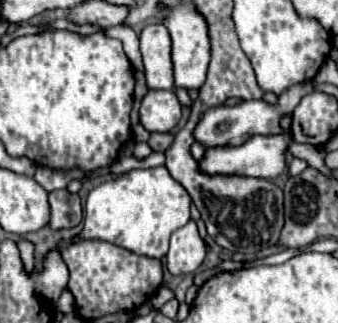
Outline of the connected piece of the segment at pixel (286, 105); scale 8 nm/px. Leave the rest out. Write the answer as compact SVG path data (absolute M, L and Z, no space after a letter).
M303 82L303 84L295 84L293 88L289 88L287 92L283 92L275 104L269 104L265 100L247 100L247 102L241 102L241 104L235 104L235 106L215 106L215 108L209 108L203 118L197 122L195 130L193 130L193 136L199 144L203 144L205 148L215 148L215 146L241 146L245 144L245 140L249 140L249 136L267 136L267 134L283 134L283 126L279 124L283 116L291 114L293 108L297 106L297 102L315 92L313 88L313 82Z

